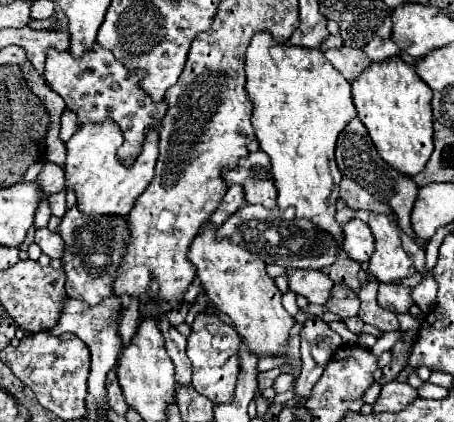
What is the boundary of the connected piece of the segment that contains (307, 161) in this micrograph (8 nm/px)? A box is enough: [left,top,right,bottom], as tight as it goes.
[246,32,356,242]

